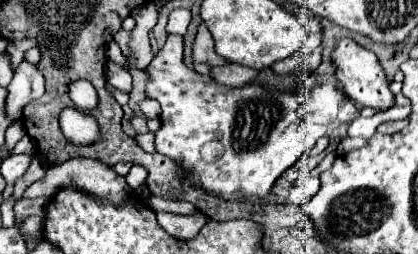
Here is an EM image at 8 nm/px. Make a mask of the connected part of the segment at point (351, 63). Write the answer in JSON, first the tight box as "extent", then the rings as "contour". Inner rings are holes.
{"extent":[333,38,395,112],"contour":[[[343,38],[337,46],[337,50],[333,52],[333,64],[337,66],[337,80],[341,82],[345,94],[355,100],[357,104],[361,106],[369,106],[369,108],[375,108],[377,112],[383,112],[383,110],[389,110],[395,102],[395,96],[393,92],[389,90],[389,80],[377,60],[377,56],[371,52],[371,50],[365,50],[363,46],[355,44],[353,40],[349,38]]]}

